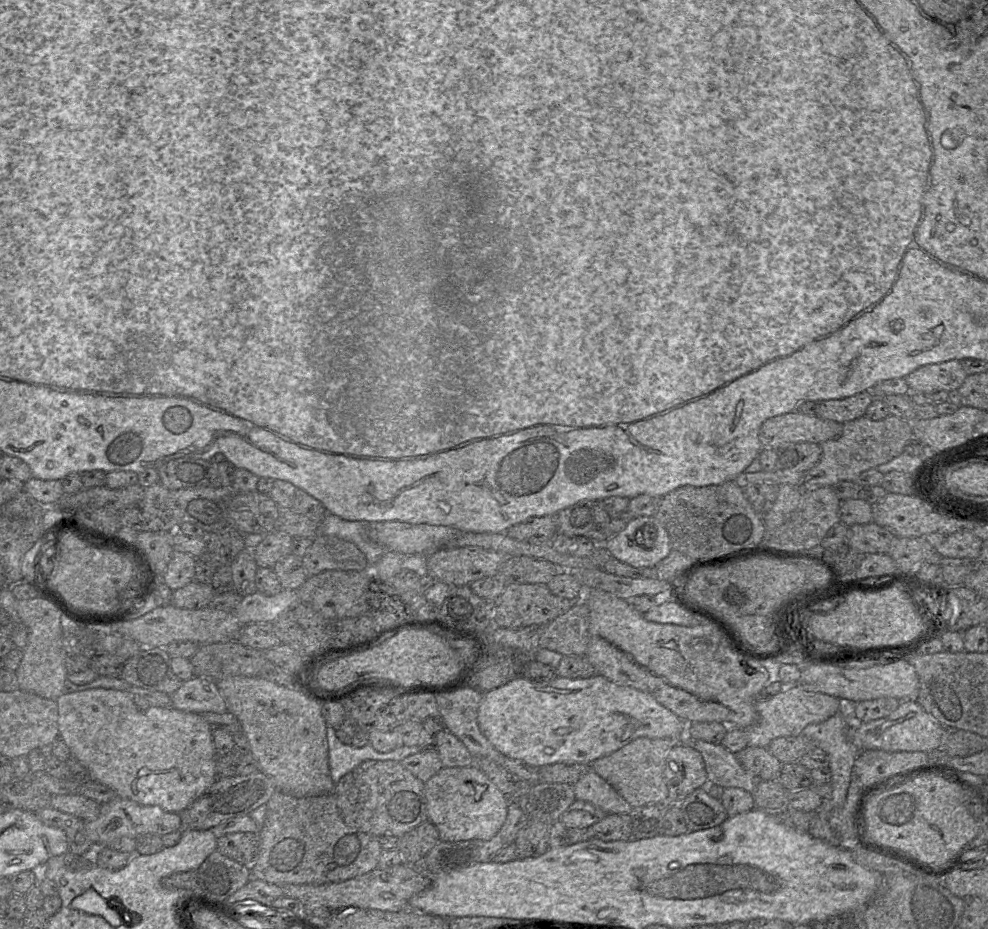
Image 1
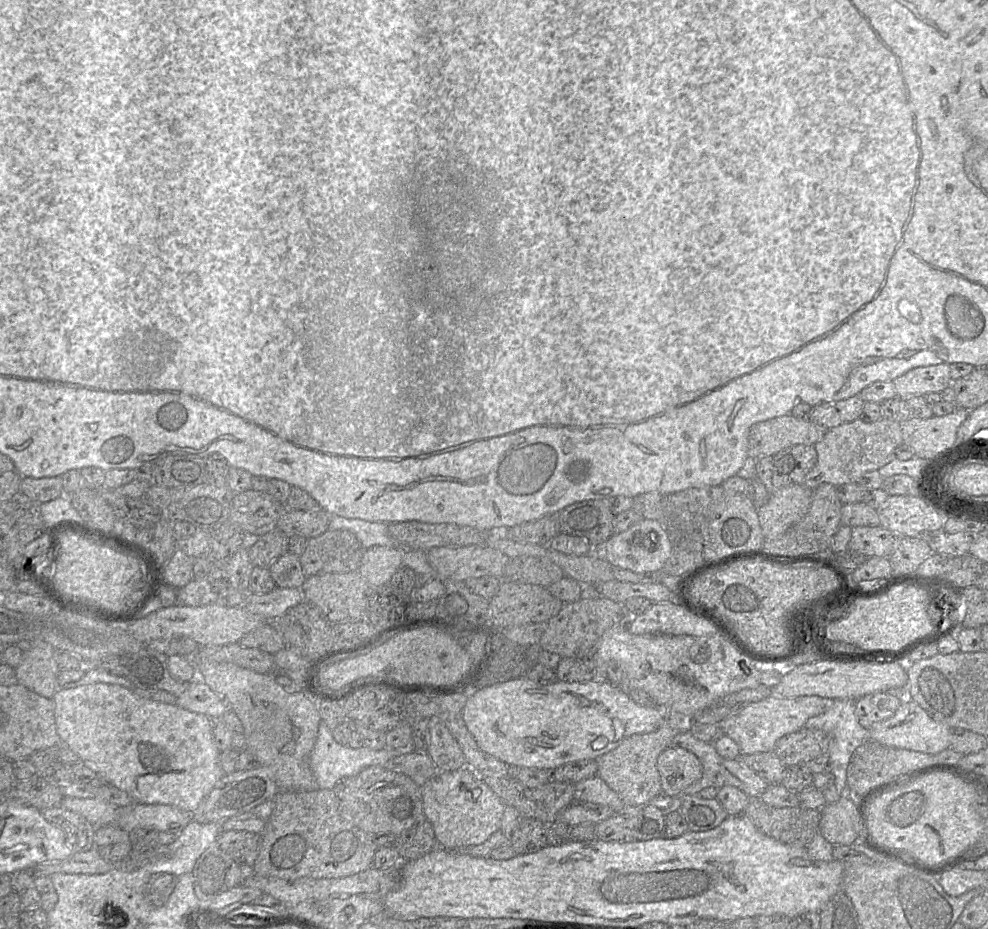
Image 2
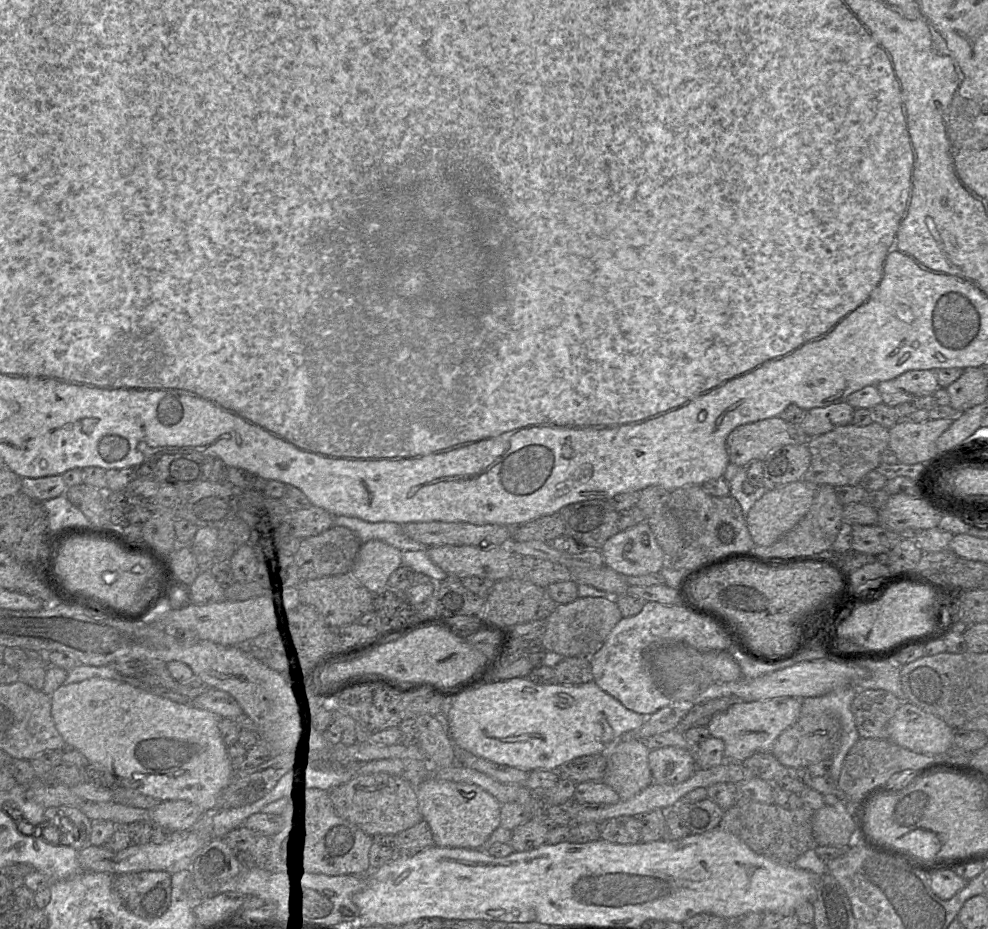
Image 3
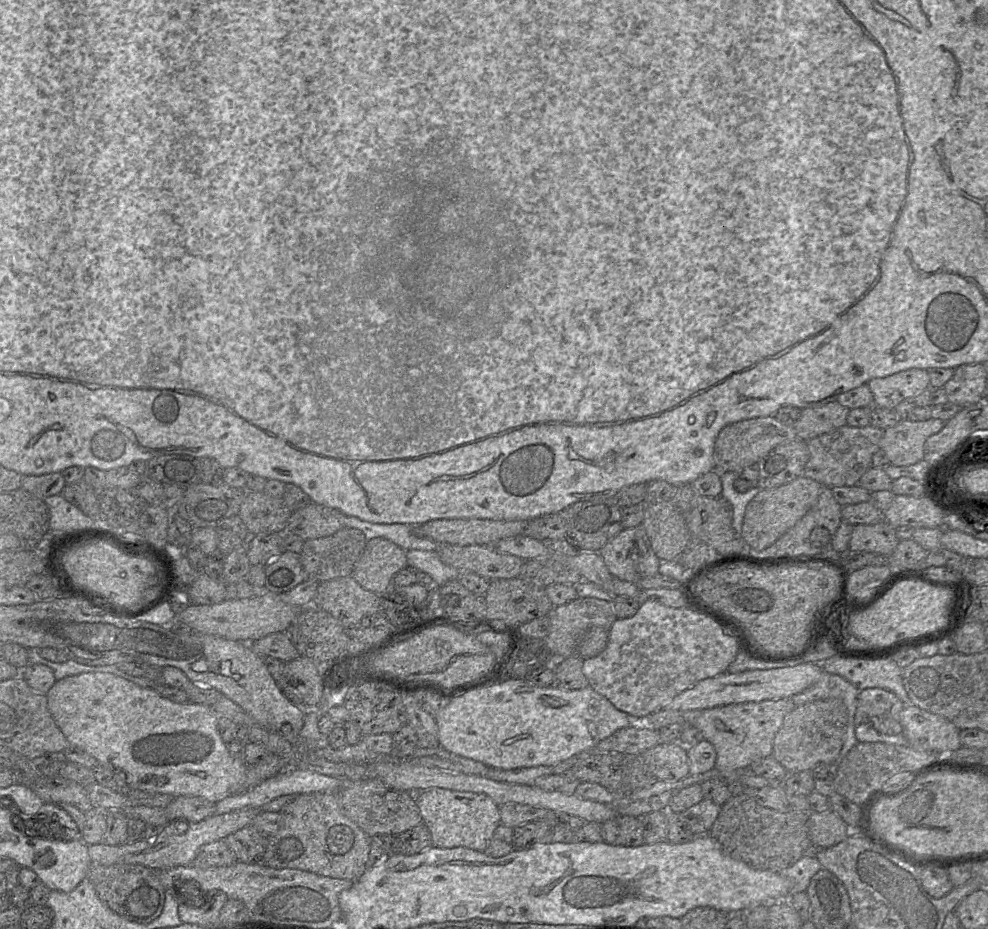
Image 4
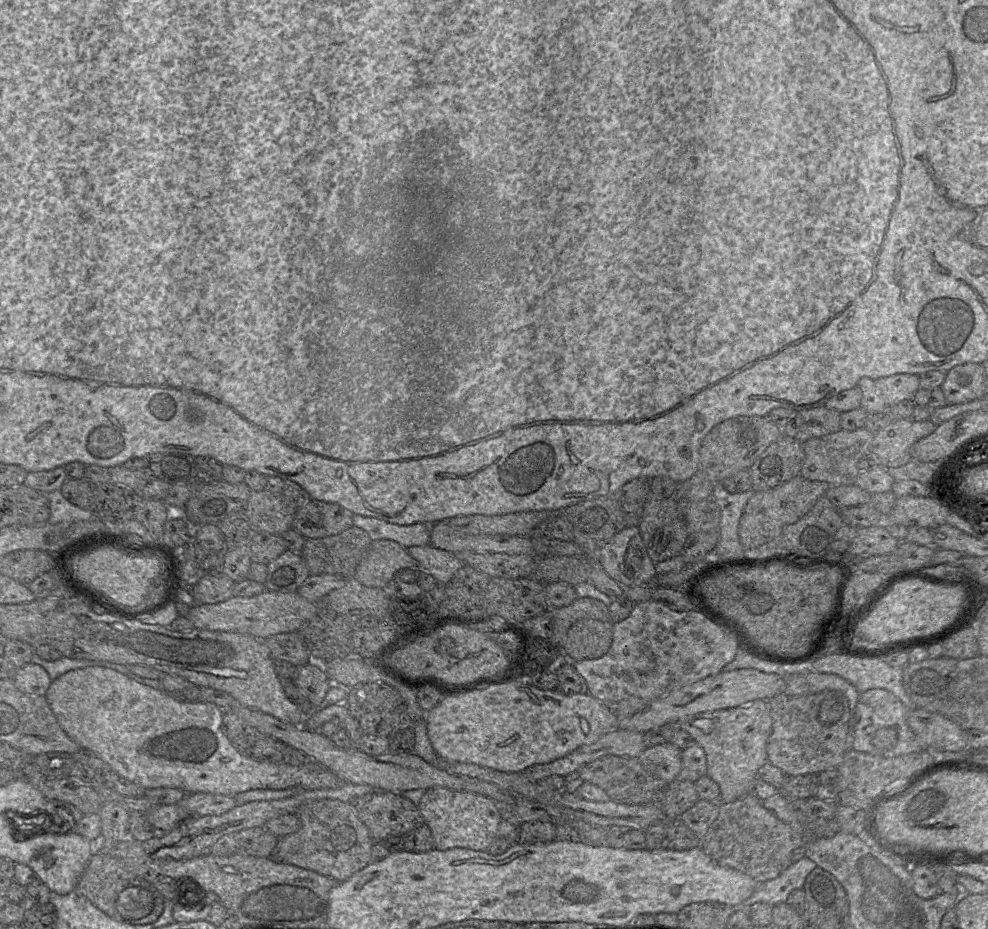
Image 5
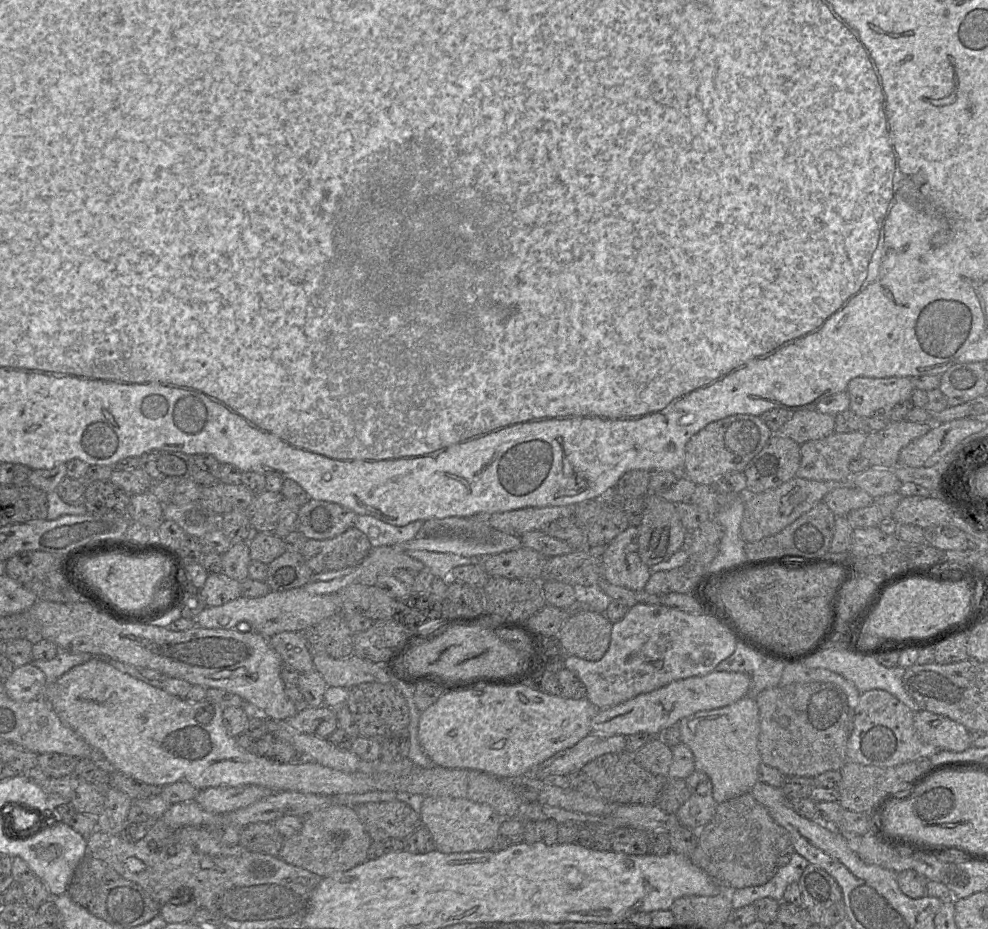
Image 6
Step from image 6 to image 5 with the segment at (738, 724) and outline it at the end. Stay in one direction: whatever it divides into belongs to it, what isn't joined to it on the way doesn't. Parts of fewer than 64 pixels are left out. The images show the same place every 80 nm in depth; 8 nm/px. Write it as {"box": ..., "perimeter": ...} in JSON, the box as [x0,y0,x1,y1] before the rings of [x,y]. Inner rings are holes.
{"box":[678,700,772,803],"perimeter":[[[754,700],[741,706],[698,713],[678,722],[706,754],[706,775],[719,784],[720,803],[728,803],[752,793],[758,770],[766,762],[767,742],[772,731],[768,700]]]}

